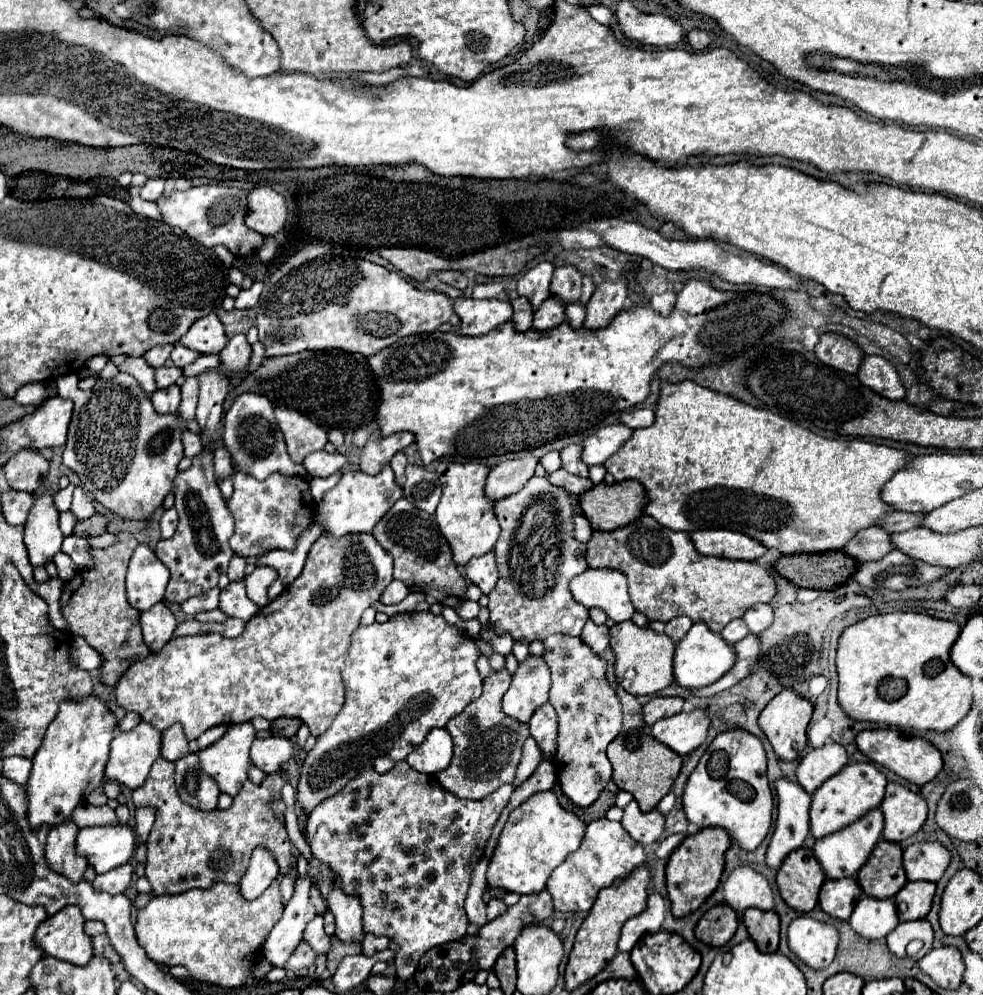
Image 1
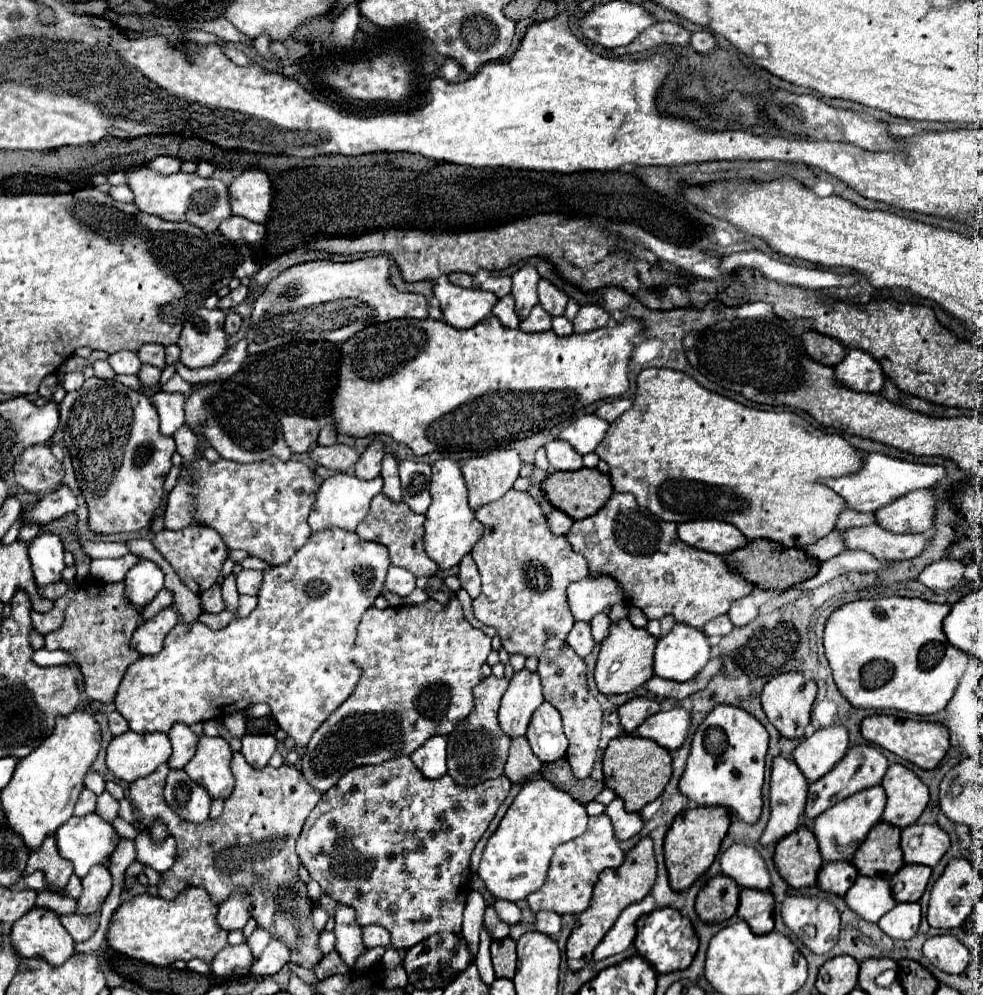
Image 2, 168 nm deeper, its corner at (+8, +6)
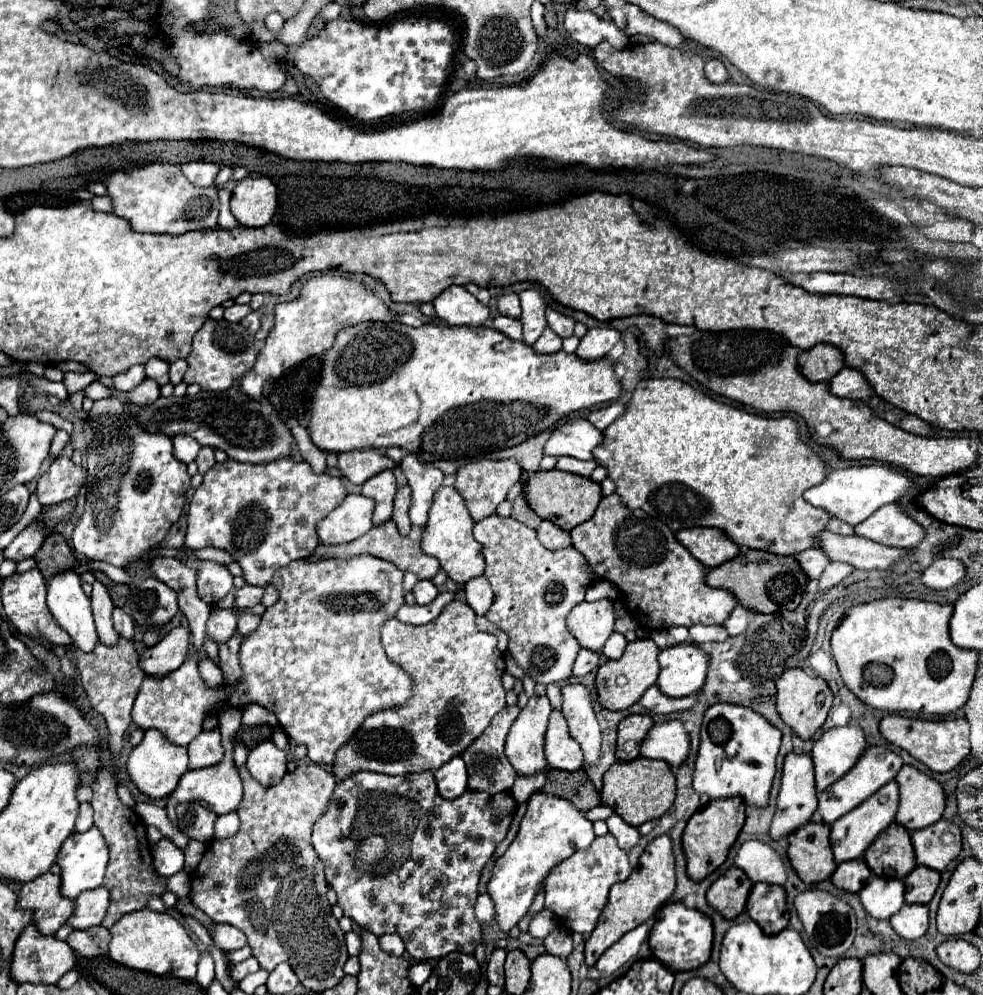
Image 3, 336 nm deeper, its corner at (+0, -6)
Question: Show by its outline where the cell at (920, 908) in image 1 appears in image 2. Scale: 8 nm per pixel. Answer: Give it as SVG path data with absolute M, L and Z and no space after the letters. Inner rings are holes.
M904 865L892 879L890 885L894 887L896 883L902 883L902 891L894 893L896 903L914 903L922 897L926 883L930 879L930 867L920 867L920 865Z

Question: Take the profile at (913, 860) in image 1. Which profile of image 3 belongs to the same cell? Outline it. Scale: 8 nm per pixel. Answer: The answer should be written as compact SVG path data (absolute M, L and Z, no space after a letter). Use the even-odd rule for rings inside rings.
M940 819L940 821L936 821L924 829L912 831L912 845L916 851L918 865L926 865L926 867L932 867L936 871L942 871L962 851L960 827L952 821ZM946 829L950 829L956 835L954 843L950 843L950 845L944 845L940 839Z

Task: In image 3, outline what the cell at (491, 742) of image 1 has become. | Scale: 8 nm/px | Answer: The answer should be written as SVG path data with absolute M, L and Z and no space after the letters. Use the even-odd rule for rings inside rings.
M504 707L490 723L490 727L468 747L468 751L462 753L462 759L468 767L468 787L474 789L474 791L486 791L486 793L500 793L500 791L510 791L514 779L516 779L516 771L512 769L510 761L506 759L504 755L504 741L506 741L506 735L512 727L512 723L516 721L520 713L520 707Z

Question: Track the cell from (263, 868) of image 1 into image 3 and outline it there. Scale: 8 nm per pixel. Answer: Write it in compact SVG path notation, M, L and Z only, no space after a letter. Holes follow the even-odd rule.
M218 923L214 925L212 933L210 933L214 945L222 951L234 951L234 949L242 949L246 945L246 935L232 927L232 925L224 925L224 923Z

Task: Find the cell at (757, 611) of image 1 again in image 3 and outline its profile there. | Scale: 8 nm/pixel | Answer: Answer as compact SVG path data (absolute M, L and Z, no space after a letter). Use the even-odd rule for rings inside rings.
M736 605L734 611L728 615L728 619L726 619L726 623L724 623L724 629L728 631L730 637L740 635L742 631L746 631L748 621L750 621L752 615L754 615L754 611L748 611L748 609L744 609L742 605Z

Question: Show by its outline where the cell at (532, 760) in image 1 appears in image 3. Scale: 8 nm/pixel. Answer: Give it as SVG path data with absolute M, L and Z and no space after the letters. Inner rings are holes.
M544 773L530 775L530 777L518 777L510 789L510 795L516 799L516 803L526 803L534 793L542 791L544 783L546 783Z

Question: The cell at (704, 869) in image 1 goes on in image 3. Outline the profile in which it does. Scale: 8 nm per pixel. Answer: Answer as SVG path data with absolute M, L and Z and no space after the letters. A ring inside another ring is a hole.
M714 799L706 807L696 811L696 815L692 815L692 819L688 821L688 825L684 829L684 839L682 839L684 853L688 859L690 879L702 881L706 875L710 875L716 867L720 867L724 863L732 843L736 841L736 837L744 825L744 819L746 819L744 811L746 811L746 807L744 807L744 803L740 803L740 799Z

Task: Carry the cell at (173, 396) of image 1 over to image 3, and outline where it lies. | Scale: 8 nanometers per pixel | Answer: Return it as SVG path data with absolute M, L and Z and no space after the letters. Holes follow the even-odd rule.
M176 435L172 439L172 443L174 443L174 457L184 463L192 463L196 459L198 451L202 449L200 443L196 443L196 439L192 439L188 435Z

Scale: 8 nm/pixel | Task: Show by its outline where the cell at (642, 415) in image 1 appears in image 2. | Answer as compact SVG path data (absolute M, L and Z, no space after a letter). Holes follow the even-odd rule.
M622 397L622 399L614 399L614 401L610 401L610 403L604 403L604 405L596 411L596 415L612 423L612 421L616 421L624 411L628 411L630 407L632 407L632 401L626 399L626 397Z

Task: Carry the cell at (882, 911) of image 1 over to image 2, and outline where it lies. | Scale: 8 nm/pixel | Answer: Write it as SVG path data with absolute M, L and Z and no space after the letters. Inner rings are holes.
M864 875L856 879L844 901L860 919L870 923L878 923L878 919L896 905L888 879L872 879Z

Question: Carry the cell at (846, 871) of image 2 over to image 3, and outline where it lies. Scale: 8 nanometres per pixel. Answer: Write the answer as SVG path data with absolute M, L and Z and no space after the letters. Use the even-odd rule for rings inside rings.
M854 859L854 861L838 863L838 867L830 879L838 889L858 893L868 883L870 873L872 871L868 871L868 865L864 863L864 859Z

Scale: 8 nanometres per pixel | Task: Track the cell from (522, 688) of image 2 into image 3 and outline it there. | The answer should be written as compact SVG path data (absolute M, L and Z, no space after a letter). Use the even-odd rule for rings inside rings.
M532 697L520 711L506 737L506 757L518 775L536 775L548 771L544 755L544 735L552 705L548 697Z

